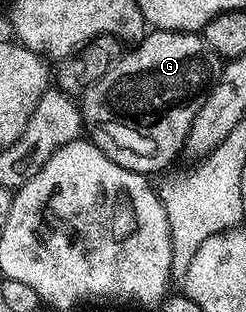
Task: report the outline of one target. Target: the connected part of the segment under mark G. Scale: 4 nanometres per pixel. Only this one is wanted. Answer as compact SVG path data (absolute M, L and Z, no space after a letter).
M158 29L148 30L143 36L140 43L134 44L123 56L117 60L109 69L109 73L105 73L105 77L101 77L92 83L81 96L81 114L83 116L83 126L85 128L86 138L97 145L97 149L101 149L101 153L105 153L105 157L109 157L109 161L113 161L117 165L121 165L125 169L135 171L139 175L148 177L154 176L154 171L163 171L175 158L178 157L179 151L184 150L187 134L193 125L193 117L197 113L197 109L201 109L201 105L205 105L205 97L207 92L211 90L211 84L217 78L217 63L210 51L207 49L206 43L203 42L202 34L188 33L186 31L160 31Z

